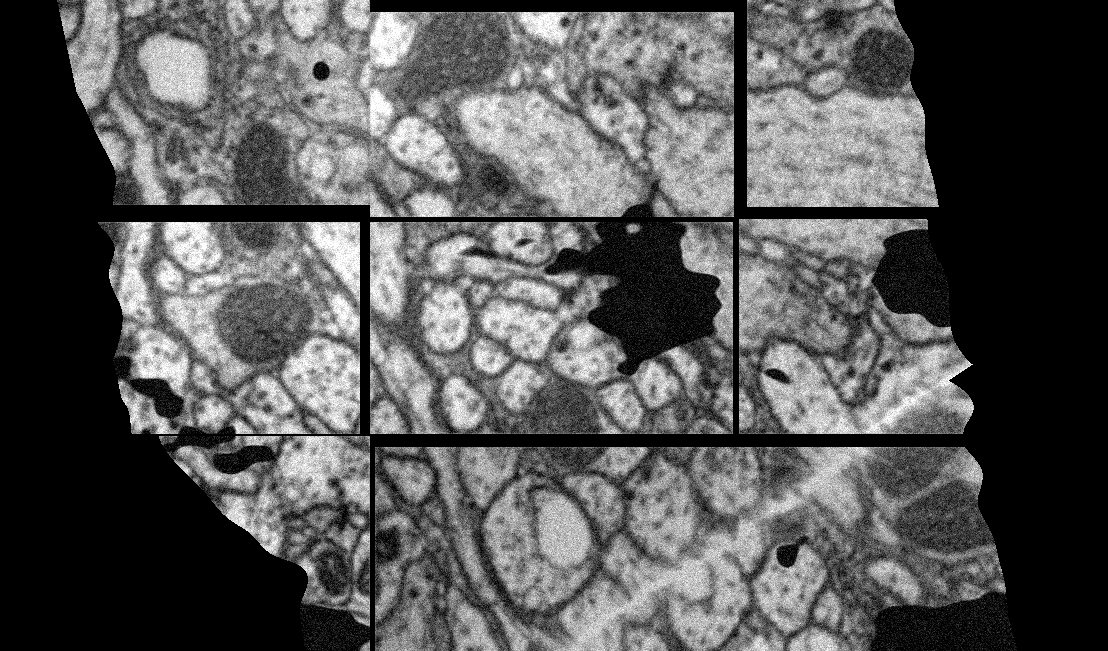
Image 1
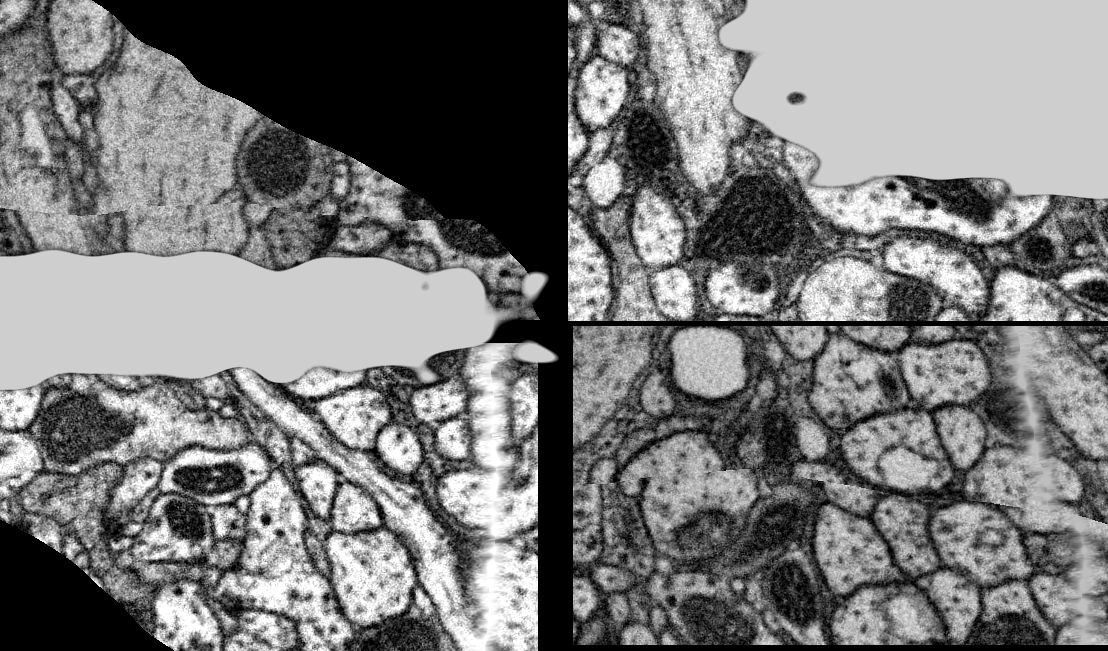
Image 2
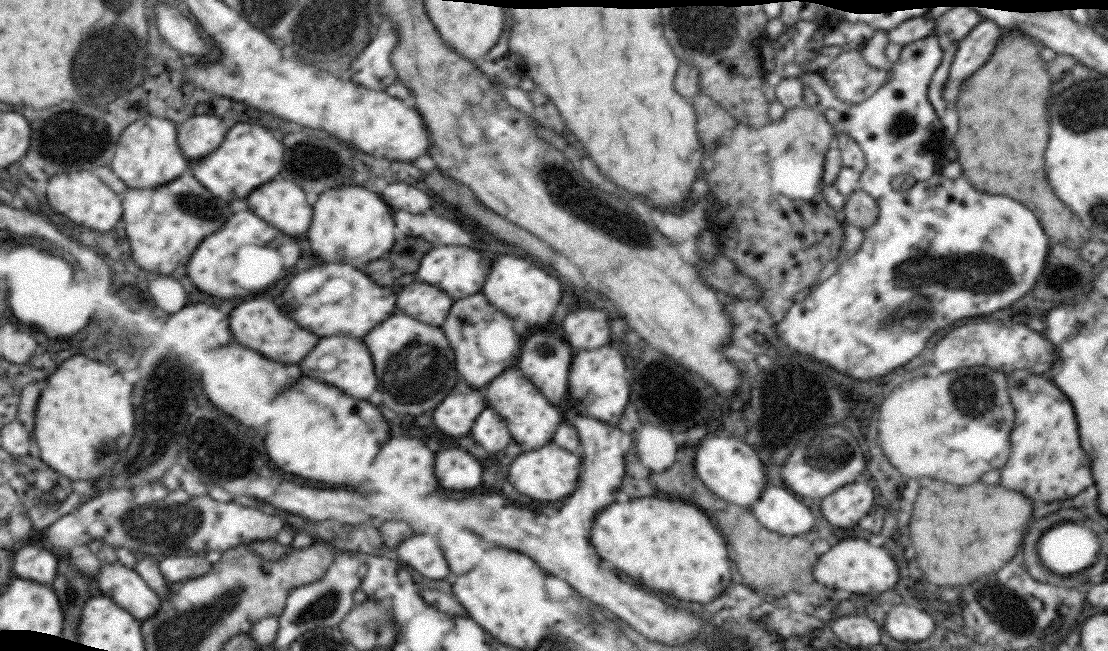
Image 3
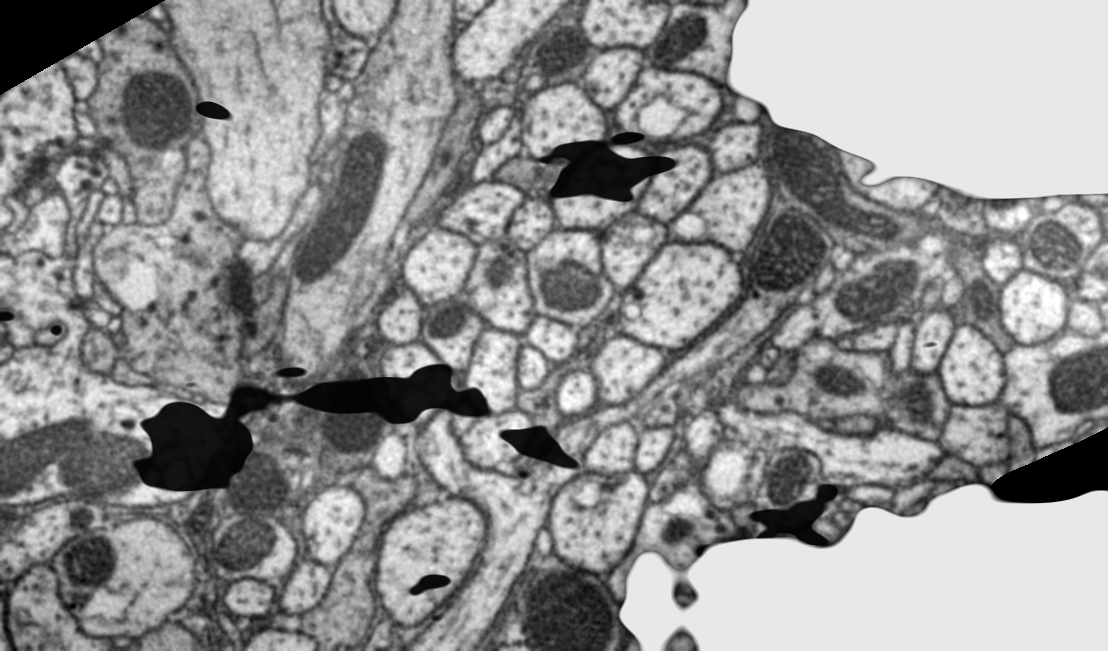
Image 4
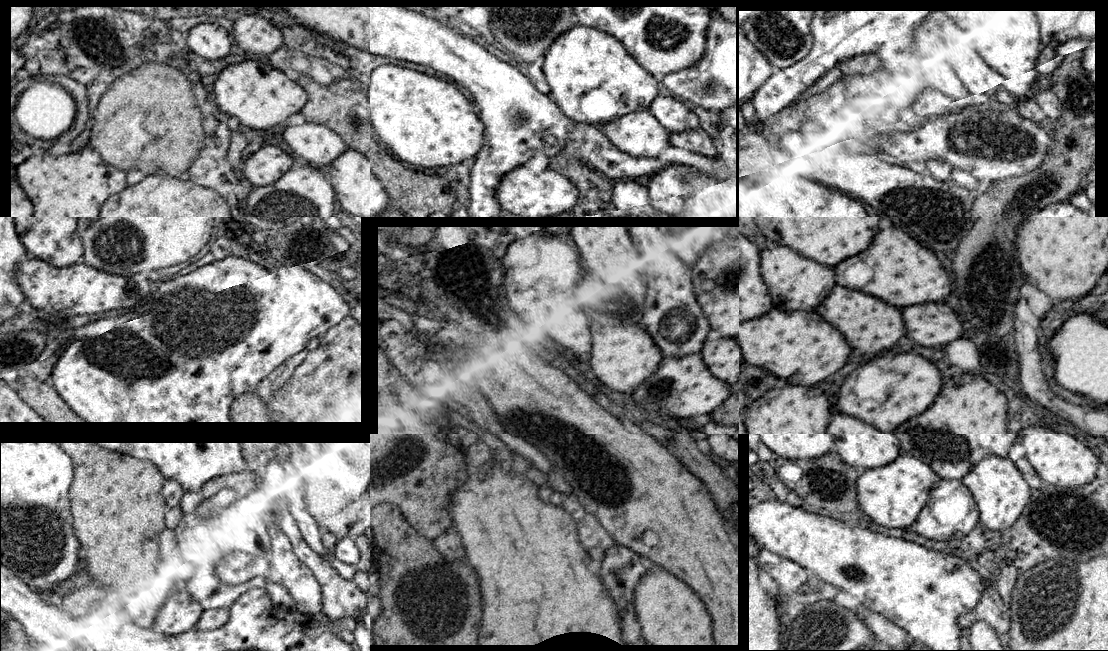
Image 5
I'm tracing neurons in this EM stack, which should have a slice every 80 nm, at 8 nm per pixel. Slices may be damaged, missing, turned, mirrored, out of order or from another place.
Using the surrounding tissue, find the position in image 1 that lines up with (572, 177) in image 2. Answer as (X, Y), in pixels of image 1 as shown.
(430, 233)

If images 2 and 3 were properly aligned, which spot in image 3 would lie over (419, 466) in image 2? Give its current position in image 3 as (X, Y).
(479, 472)

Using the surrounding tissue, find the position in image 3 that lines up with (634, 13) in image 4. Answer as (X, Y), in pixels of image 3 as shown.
(234, 163)

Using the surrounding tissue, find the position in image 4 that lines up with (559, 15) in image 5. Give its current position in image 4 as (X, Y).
(590, 595)

